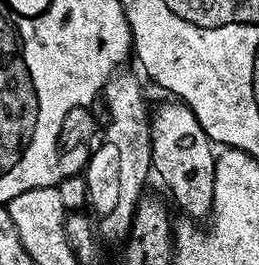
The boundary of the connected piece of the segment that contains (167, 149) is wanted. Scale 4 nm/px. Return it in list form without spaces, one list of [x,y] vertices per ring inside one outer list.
[[[169,103],[173,104],[161,104],[151,112],[149,129],[153,143],[153,172],[161,175],[162,182],[173,191],[172,203],[177,203],[188,219],[201,222],[213,211],[215,148],[203,126],[199,126],[195,114],[185,104]]]

